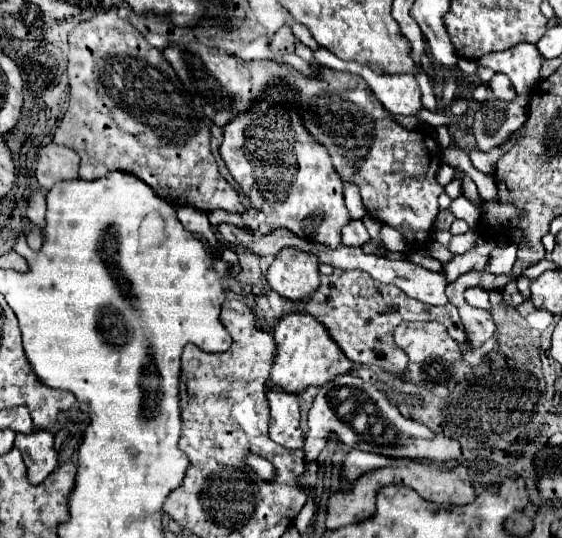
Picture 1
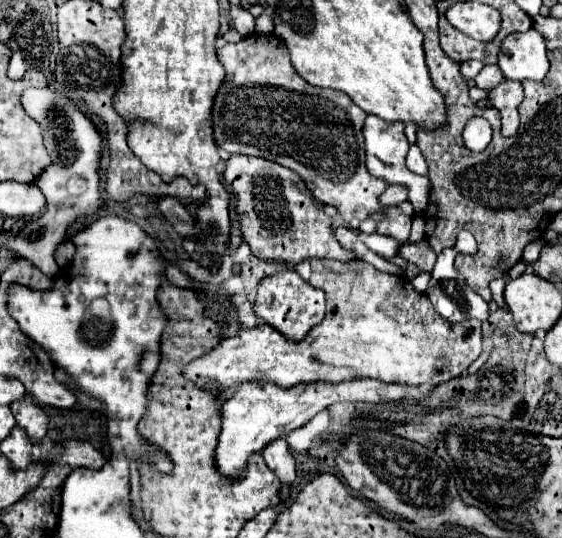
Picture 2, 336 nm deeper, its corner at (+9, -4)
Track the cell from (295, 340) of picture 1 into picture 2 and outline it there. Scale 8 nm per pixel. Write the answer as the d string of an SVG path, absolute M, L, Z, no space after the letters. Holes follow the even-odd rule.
M351 379L339 383L307 383L291 389L283 389L275 383L247 381L243 383L231 399L223 403L223 427L217 447L217 467L229 477L241 477L245 473L247 457L261 451L265 443L287 435L289 431L311 421L319 411L327 409L337 401L399 401L399 399L421 399L427 395L427 387L407 387L395 383L383 383L377 379Z

